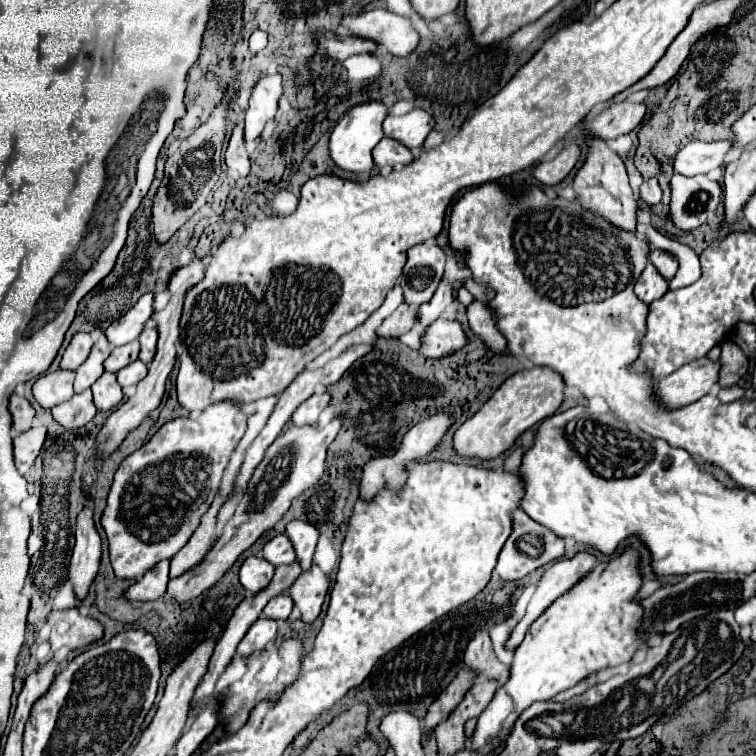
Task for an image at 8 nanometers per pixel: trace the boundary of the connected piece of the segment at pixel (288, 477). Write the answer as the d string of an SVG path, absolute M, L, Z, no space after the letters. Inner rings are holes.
M344 416L334 418L324 428L290 426L286 432L282 432L274 440L274 444L266 450L264 460L254 470L254 474L248 482L246 496L238 504L234 516L224 524L224 530L222 530L220 538L216 540L214 548L208 552L204 562L198 564L196 568L192 568L192 570L188 570L180 578L168 582L166 594L170 596L172 602L176 602L176 604L188 602L188 600L200 596L204 590L208 590L214 582L218 582L218 578L222 578L222 574L238 560L238 556L242 552L246 552L266 530L274 528L274 524L288 512L294 498L298 498L308 488L312 488L320 482L320 478L326 472L328 446L338 436L338 432L342 428L342 422L344 422Z

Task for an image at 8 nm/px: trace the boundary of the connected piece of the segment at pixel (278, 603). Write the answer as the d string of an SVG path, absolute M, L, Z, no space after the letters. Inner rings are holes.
M278 594L278 596L274 596L274 598L268 602L268 606L264 608L262 614L264 614L266 618L272 618L272 620L284 620L284 618L290 616L292 608L294 608L292 598L290 598L288 594Z

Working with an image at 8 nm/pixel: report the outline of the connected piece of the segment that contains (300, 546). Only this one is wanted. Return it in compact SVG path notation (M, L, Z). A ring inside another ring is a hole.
M292 520L286 526L286 534L294 544L294 550L296 550L296 556L300 560L302 572L310 570L312 568L312 556L314 556L318 536L320 536L318 528L308 524L308 522L302 522L302 520Z

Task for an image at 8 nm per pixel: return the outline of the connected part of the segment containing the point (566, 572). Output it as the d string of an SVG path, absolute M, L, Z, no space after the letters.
M580 552L570 560L558 560L552 566L548 566L528 602L526 616L516 624L514 632L506 640L504 648L516 650L518 644L522 642L526 630L530 628L530 624L546 610L546 606L552 606L562 594L566 594L570 590L570 586L576 586L576 582L580 582L596 564L598 562L592 554Z

